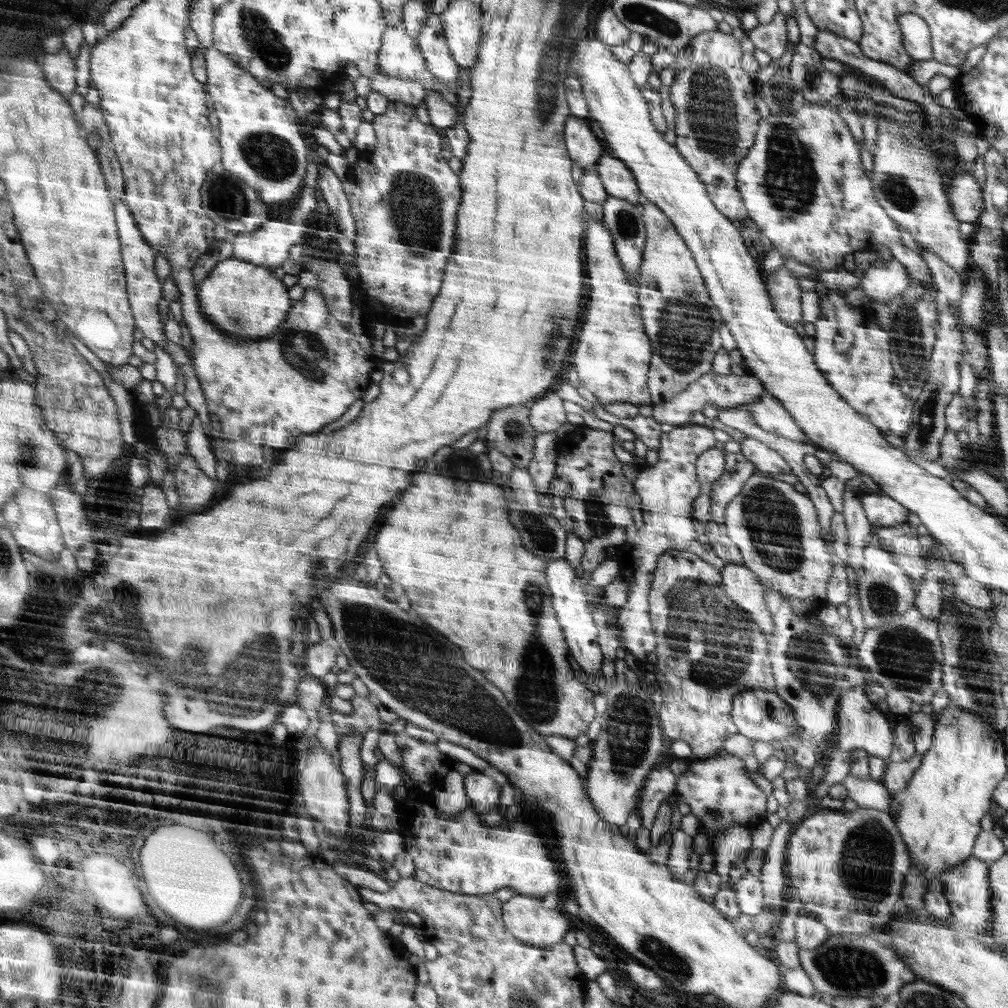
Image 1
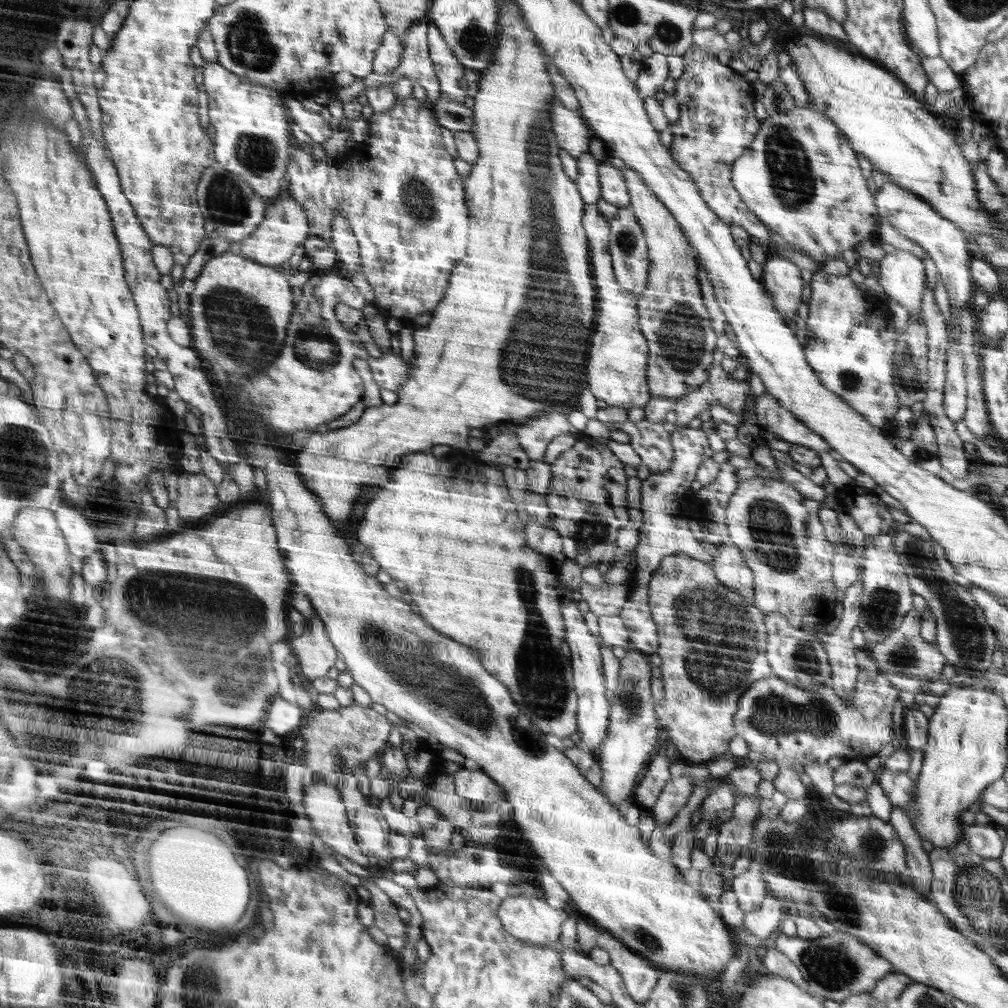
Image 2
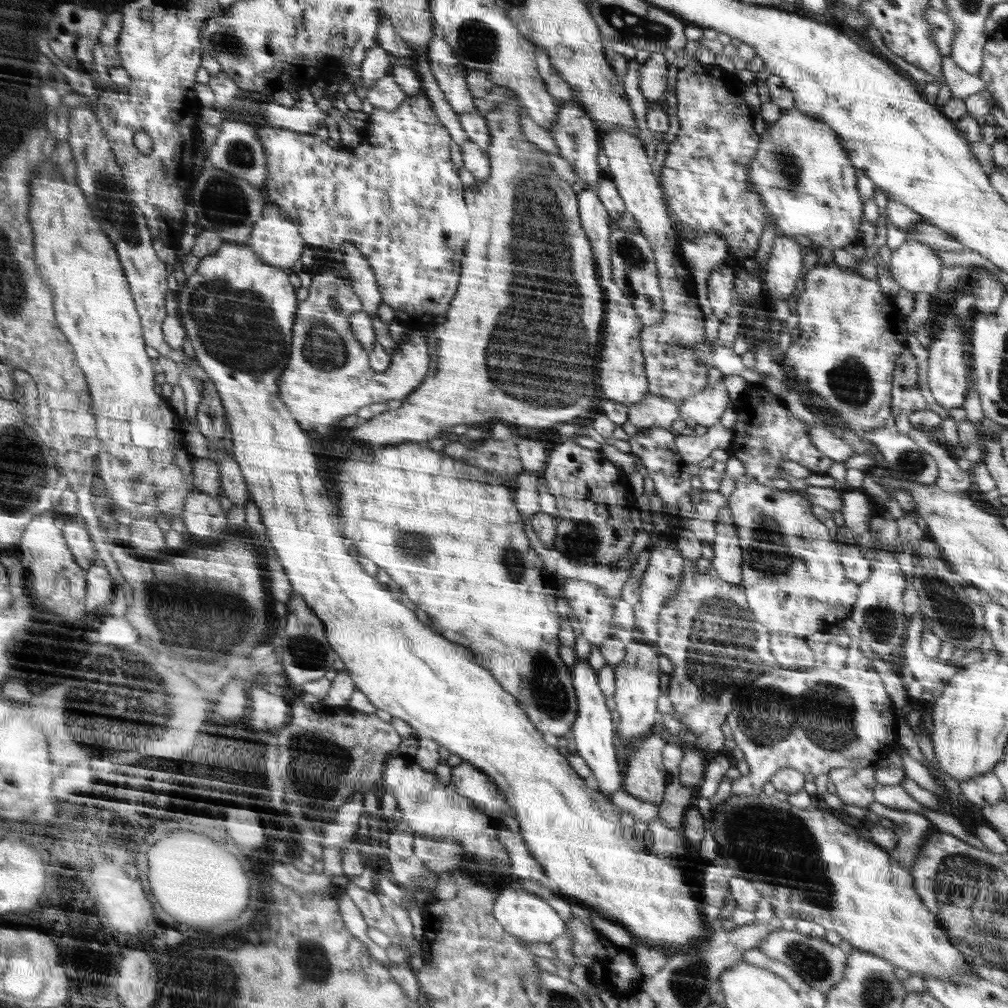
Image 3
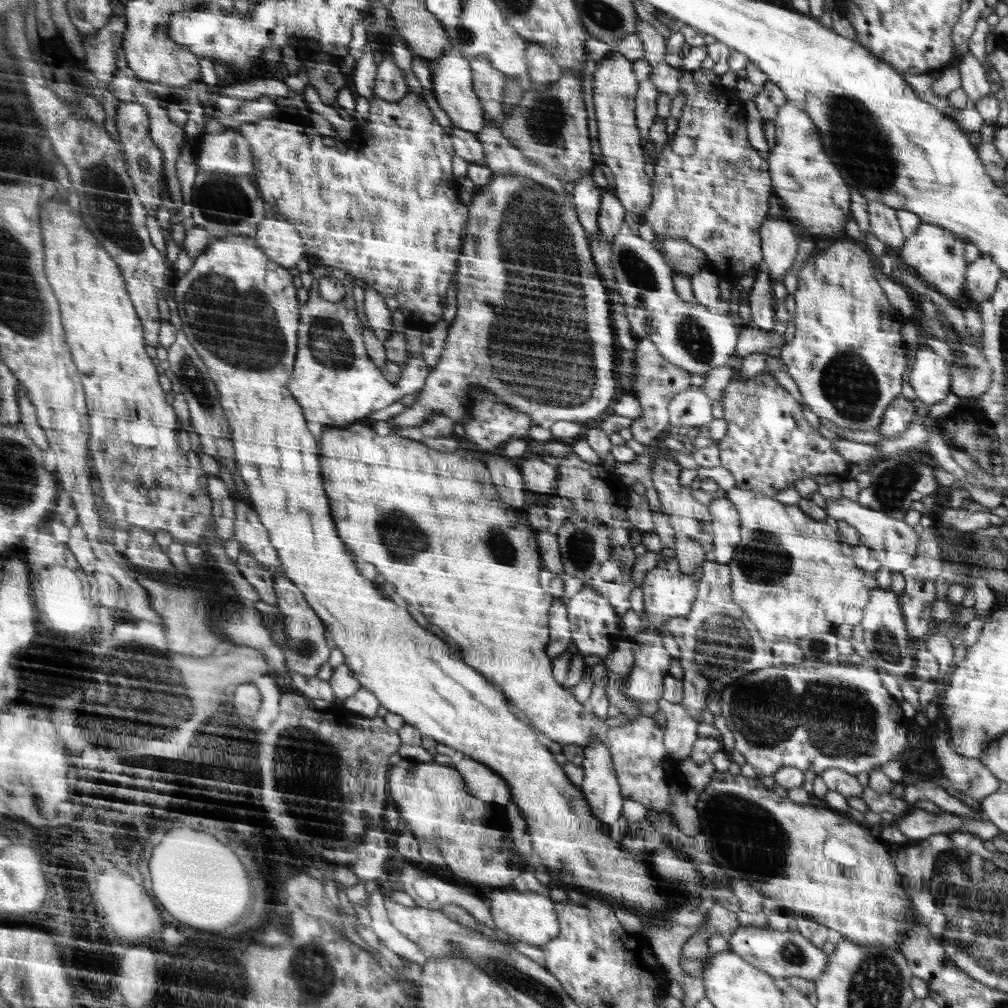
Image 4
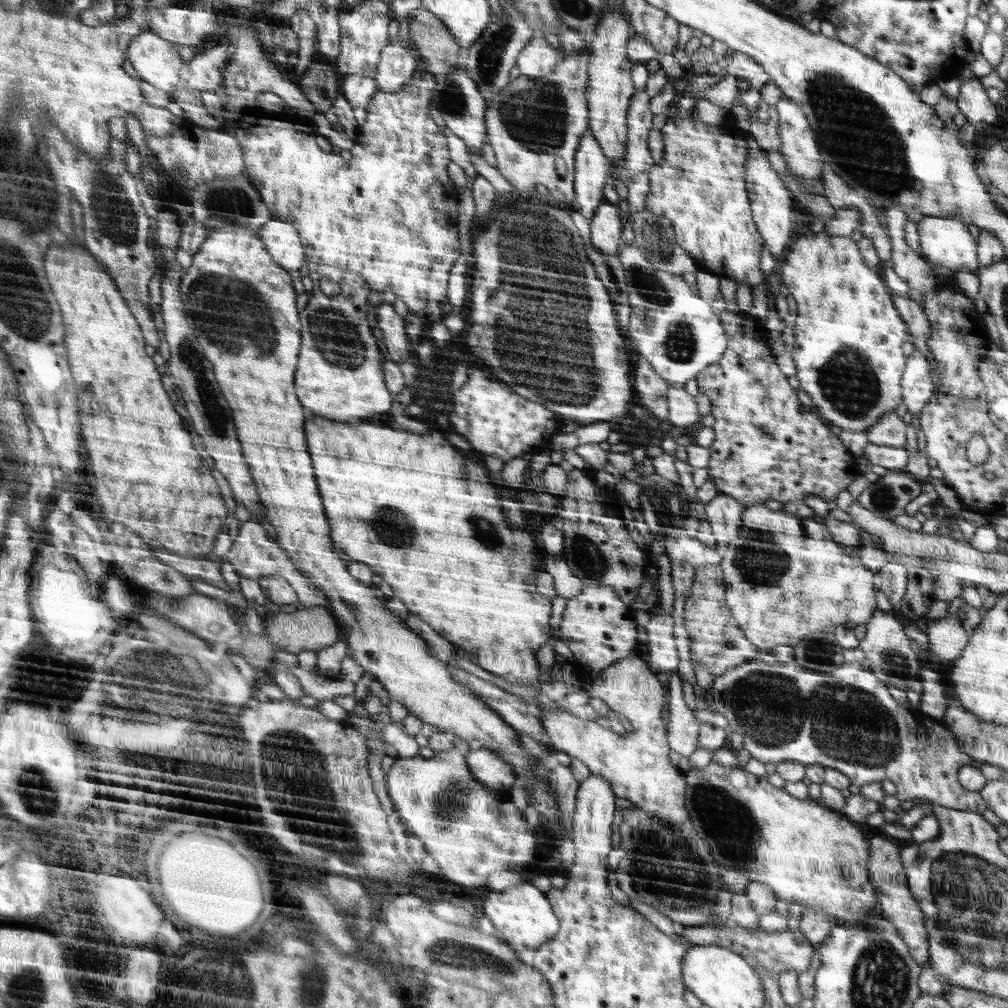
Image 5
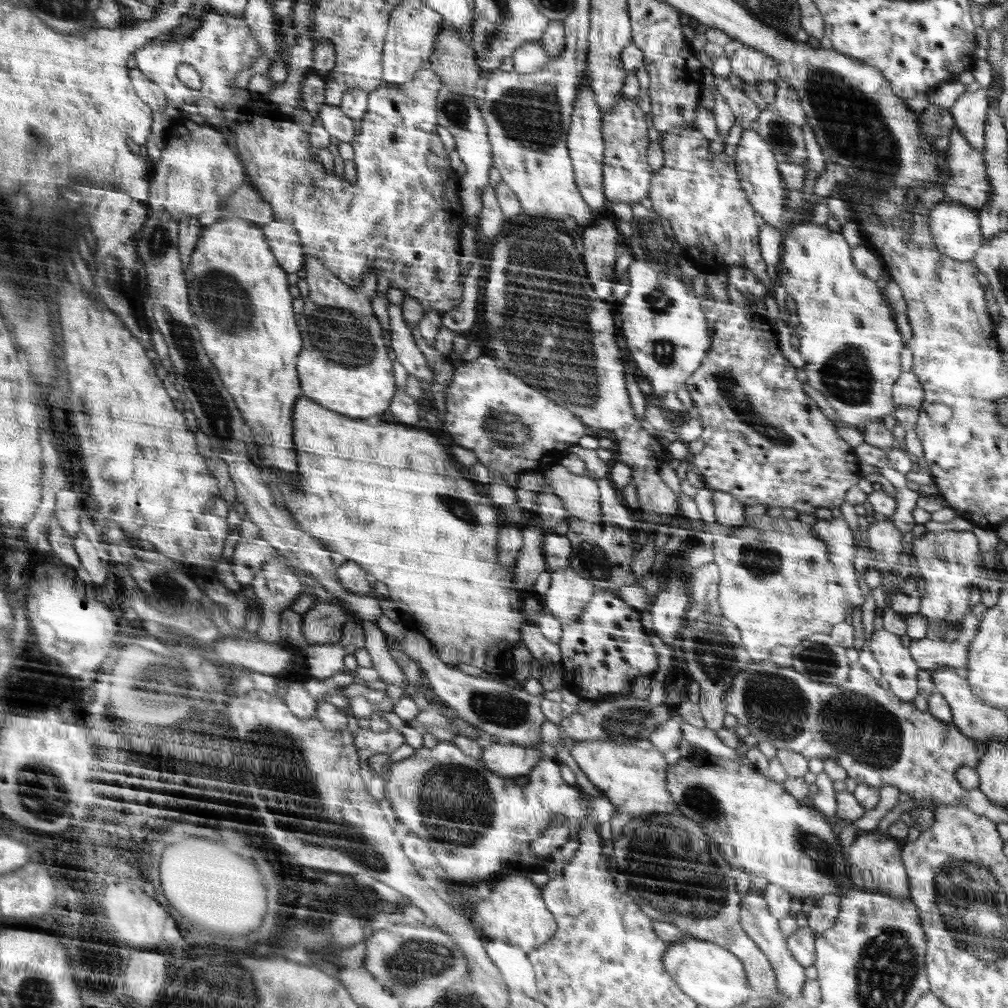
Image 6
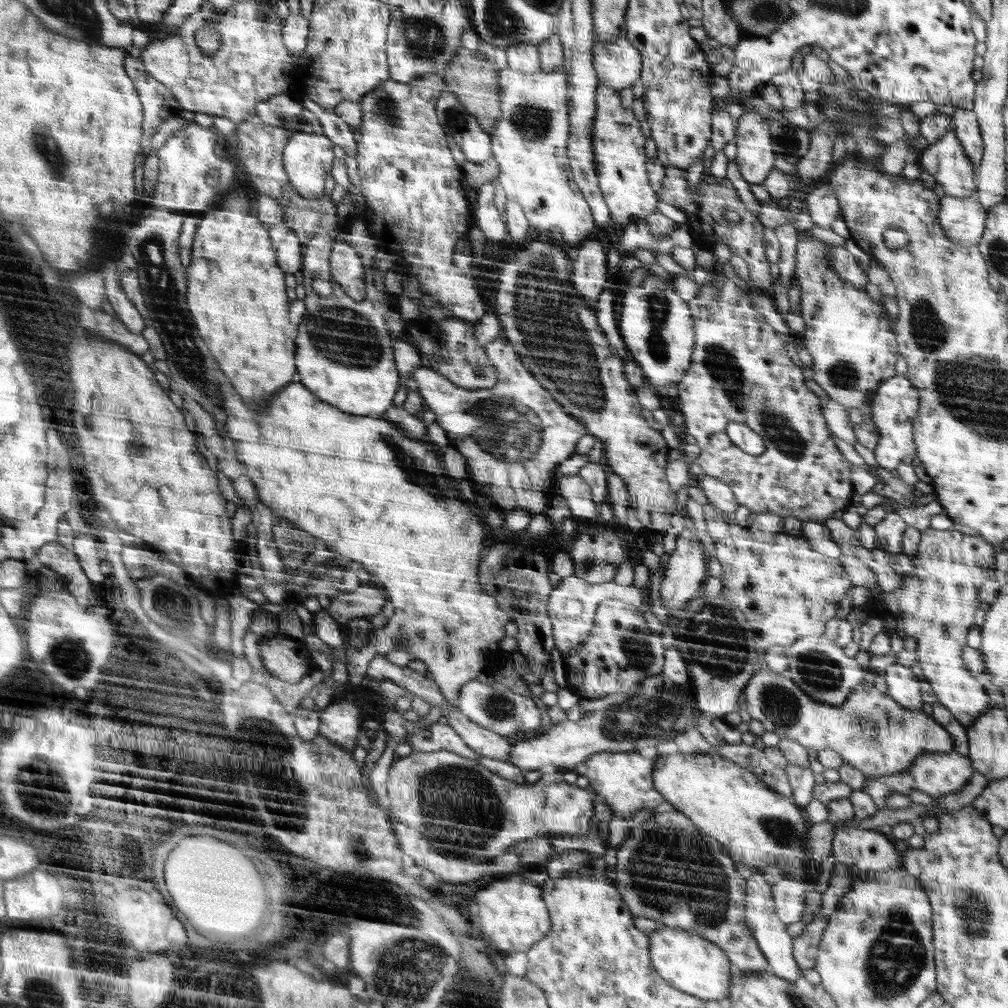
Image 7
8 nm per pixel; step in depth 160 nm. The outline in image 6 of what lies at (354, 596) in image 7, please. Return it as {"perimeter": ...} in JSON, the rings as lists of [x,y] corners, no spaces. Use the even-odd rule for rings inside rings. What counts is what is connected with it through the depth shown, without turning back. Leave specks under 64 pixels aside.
{"perimeter":[[[316,603],[302,614],[302,618],[302,634],[309,637],[310,646],[338,642],[342,638],[340,628],[348,620],[347,614],[332,603]]]}

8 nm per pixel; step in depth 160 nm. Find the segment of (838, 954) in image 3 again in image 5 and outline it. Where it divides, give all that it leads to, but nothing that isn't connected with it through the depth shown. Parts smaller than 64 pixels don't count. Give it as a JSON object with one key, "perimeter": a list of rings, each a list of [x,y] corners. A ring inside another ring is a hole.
{"perimeter":[[[700,926],[700,927],[681,927],[680,936],[697,945],[716,945],[735,951],[736,954],[743,956],[749,962],[761,964],[776,974],[776,982],[778,982],[779,974],[786,970],[792,969],[797,973],[806,971],[810,968],[810,962],[815,955],[816,946],[813,945],[804,935],[803,932],[796,929],[793,932],[790,929],[779,932],[766,932],[760,928],[750,930],[741,926]]]}

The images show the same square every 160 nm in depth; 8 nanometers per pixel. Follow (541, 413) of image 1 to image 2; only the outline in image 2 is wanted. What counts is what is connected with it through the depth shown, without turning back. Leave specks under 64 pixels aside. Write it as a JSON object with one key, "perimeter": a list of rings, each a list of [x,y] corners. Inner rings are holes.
{"perimeter":[[[554,407],[544,414],[531,418],[530,422],[518,424],[515,431],[519,443],[530,460],[540,460],[545,455],[549,442],[560,435],[578,432],[568,417]]]}

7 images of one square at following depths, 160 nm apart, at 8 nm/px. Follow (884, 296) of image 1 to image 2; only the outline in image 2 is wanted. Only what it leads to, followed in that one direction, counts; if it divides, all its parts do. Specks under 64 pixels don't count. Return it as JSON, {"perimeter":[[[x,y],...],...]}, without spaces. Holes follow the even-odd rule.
{"perimeter":[[[896,249],[896,252],[886,254],[878,265],[878,283],[884,289],[887,300],[895,300],[909,314],[920,313],[927,280],[922,259]]]}

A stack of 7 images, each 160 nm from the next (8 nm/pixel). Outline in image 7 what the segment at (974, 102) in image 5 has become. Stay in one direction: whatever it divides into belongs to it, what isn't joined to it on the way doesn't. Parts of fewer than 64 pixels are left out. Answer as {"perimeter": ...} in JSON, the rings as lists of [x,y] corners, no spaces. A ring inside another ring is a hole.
{"perimeter":[[[956,109],[951,116],[954,121],[955,135],[963,143],[967,157],[977,171],[983,157],[983,142],[976,113],[973,110]]]}

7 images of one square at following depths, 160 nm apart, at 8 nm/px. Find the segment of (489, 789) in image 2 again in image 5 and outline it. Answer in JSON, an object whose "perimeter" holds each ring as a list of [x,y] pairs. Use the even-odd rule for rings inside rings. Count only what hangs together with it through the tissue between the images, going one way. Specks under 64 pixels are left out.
{"perimeter":[[[473,747],[467,760],[468,770],[471,770],[480,782],[492,788],[512,786],[517,775],[506,759],[493,750]]]}

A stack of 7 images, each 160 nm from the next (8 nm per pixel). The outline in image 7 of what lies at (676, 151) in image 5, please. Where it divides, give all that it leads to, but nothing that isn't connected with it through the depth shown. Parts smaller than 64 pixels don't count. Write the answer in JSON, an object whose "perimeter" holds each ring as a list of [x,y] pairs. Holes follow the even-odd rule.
{"perimeter":[[[675,166],[665,167],[665,177],[659,200],[672,204],[686,214],[687,225],[682,226],[689,235],[690,246],[696,245],[702,250],[714,252],[718,242],[724,242],[732,255],[739,256],[748,264],[751,284],[756,288],[768,288],[772,284],[770,276],[770,264],[766,260],[763,238],[763,224],[756,215],[742,202],[738,191],[734,188],[731,180],[723,177],[716,179],[714,175],[701,176],[698,197],[691,199],[688,193],[687,172]],[[732,209],[740,215],[740,223],[730,225],[724,219],[723,212]]]}

